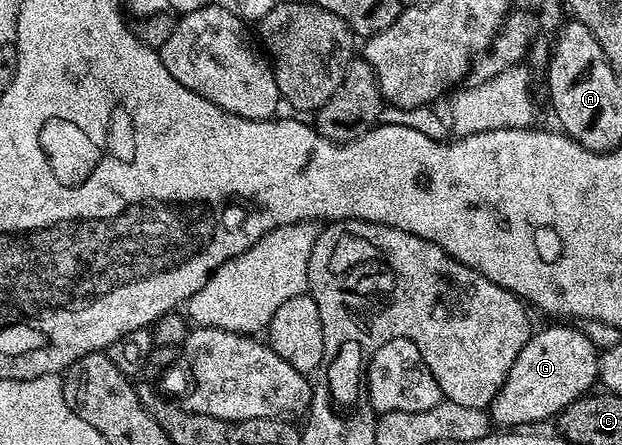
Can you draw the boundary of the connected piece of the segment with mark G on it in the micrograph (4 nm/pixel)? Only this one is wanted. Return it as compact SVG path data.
M547 327L544 331L536 330L527 344L521 349L513 369L505 377L501 389L491 402L489 414L491 422L499 429L523 429L526 423L539 423L542 419L554 420L560 411L565 410L574 399L579 399L596 386L599 378L600 348L577 327Z

